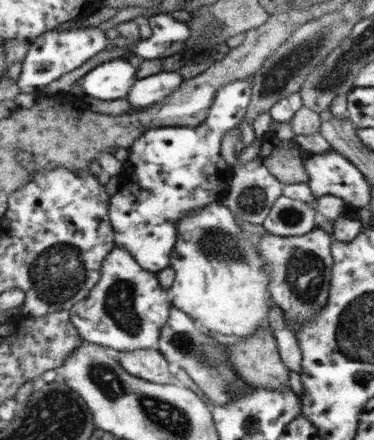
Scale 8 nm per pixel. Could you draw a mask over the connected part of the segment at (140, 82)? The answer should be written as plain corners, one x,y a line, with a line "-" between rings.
180,71
138,77
125,98
134,110
146,109
169,96
183,81

